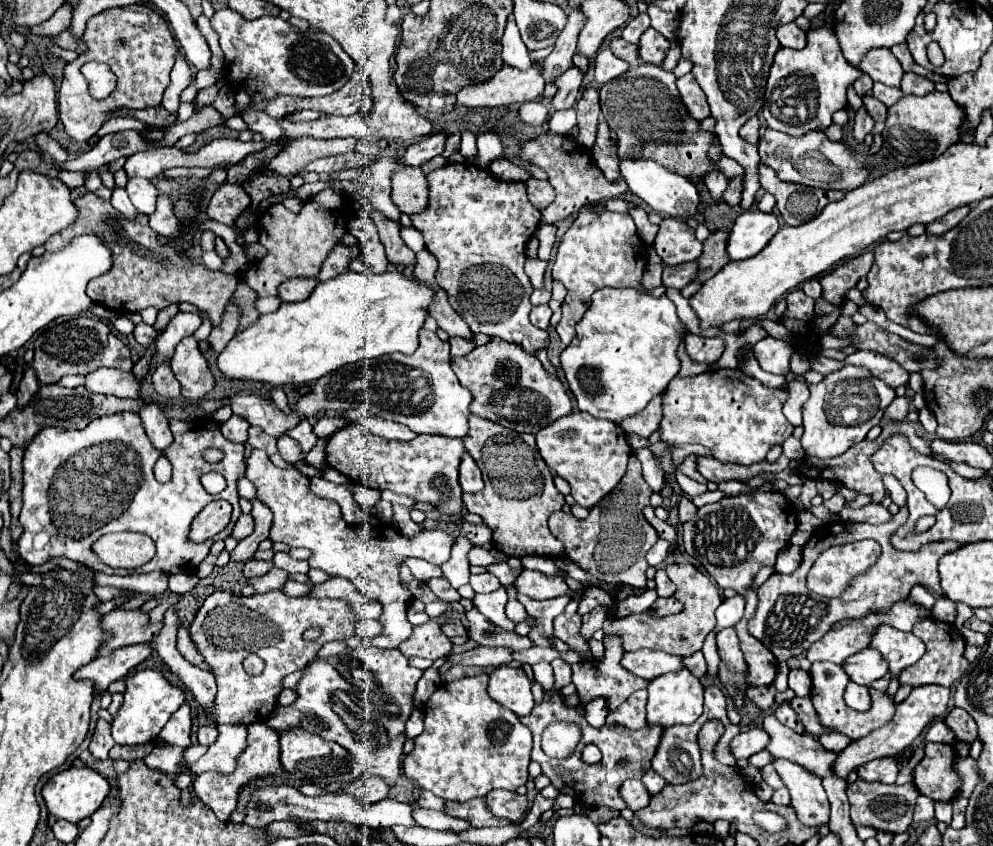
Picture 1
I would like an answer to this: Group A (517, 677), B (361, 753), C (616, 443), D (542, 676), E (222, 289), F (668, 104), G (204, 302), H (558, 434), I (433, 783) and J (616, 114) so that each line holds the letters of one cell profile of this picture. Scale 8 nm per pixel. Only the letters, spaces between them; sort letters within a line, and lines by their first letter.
A
B
C H
D
E G
F J
I

